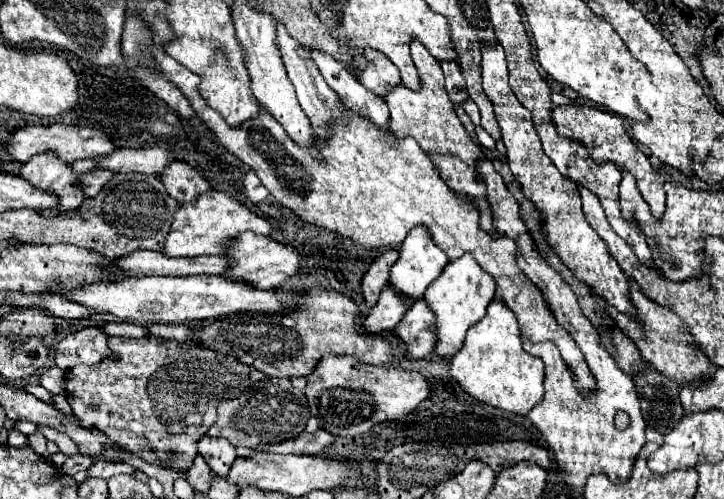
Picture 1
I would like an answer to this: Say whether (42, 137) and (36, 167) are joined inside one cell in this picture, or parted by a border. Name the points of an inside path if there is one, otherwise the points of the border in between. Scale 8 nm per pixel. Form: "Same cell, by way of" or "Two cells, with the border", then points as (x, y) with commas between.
Two cells, with the border (23, 164), (26, 164), (36, 155), (50, 152), (53, 153), (53, 156), (57, 157), (57, 160), (68, 162), (70, 165)

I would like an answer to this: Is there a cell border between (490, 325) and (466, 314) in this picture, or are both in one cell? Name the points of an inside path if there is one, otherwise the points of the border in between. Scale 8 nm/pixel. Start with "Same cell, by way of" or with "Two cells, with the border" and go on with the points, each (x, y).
Two cells, with the border (449, 360), (464, 346), (468, 329), (471, 329), (480, 319), (486, 316), (488, 305), (494, 299)

